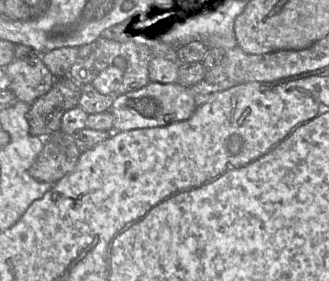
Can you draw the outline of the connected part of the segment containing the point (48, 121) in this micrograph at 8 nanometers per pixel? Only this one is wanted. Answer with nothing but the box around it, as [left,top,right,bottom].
[26,76,81,137]

